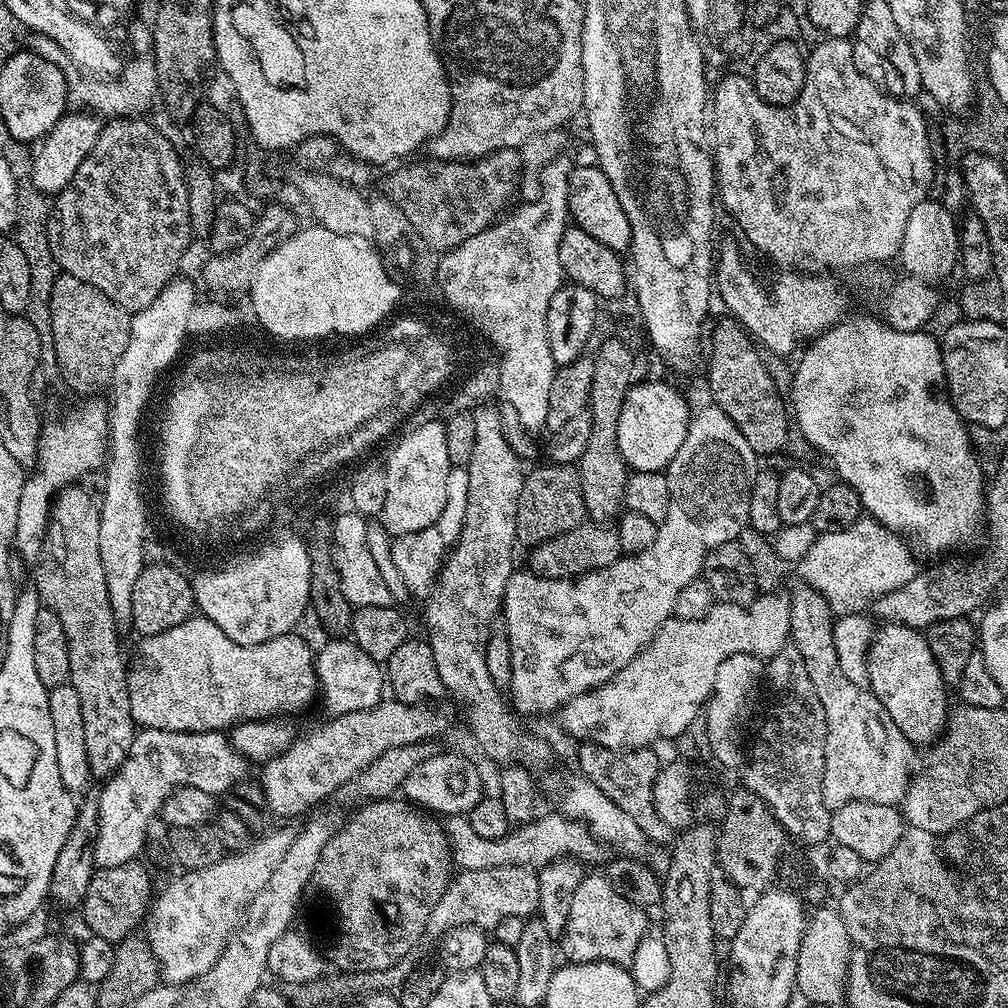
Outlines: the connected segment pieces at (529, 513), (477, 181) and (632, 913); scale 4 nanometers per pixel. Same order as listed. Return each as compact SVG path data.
M544 462L541 468L536 468L527 473L524 477L524 485L518 494L518 514L516 515L516 538L521 545L535 546L546 542L550 538L558 538L558 534L566 534L566 530L574 530L574 526L585 523L586 513L584 511L584 499L582 498L582 482L580 481L579 471L571 464L554 464L551 462Z
M511 148L491 152L481 160L424 158L421 164L393 167L384 180L383 191L410 218L410 226L418 230L429 249L447 250L495 224L509 207L508 199L516 192L516 164L518 168L517 153Z
M607 875L582 878L582 886L574 893L574 903L570 905L570 918L564 927L563 936L559 937L558 948L568 955L573 964L578 963L614 963L631 965L635 950L649 931L648 920L644 917L645 909L628 900L610 883Z

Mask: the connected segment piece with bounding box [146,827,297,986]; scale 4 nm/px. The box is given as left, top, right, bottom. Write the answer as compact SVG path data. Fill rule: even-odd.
M297 829L265 831L260 841L244 852L224 854L210 866L181 871L158 895L146 918L146 939L160 967L160 978L168 986L191 985L218 962L222 950L236 935L254 897L270 882L278 862L296 838Z

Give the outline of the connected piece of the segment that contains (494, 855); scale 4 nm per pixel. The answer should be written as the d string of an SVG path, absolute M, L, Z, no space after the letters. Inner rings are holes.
M563 814L555 815L537 815L529 824L513 827L502 838L482 838L474 831L474 826L470 826L467 815L449 816L446 820L446 835L448 849L452 851L452 863L457 869L469 872L490 870L498 866L522 866L539 870L550 862L567 856L573 856L581 862L598 859L602 844L592 835L587 824L570 820Z

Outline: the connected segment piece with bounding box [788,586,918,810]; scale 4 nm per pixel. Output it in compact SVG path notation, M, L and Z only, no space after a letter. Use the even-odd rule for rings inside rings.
M799 586L793 592L790 592L788 609L790 610L790 644L798 650L798 654L802 654L802 662L806 662L806 674L810 674L810 683L814 686L814 694L818 694L818 702L822 702L822 710L826 720L826 738L824 739L824 769L822 770L822 794L824 795L824 803L829 808L835 810L841 808L846 802L854 802L861 800L862 802L878 802L879 804L895 804L899 805L903 801L908 783L912 781L914 769L918 764L918 756L916 760L917 745L911 744L906 738L906 734L902 734L902 730L898 730L898 726L894 726L894 722L890 718L890 714L886 714L886 710L882 706L882 702L878 702L878 698L868 688L862 686L854 686L854 682L850 682L850 678L846 678L846 674L842 674L842 666L838 666L838 654L834 654L834 634L832 626L834 623L834 613L824 600L824 595L807 586Z

